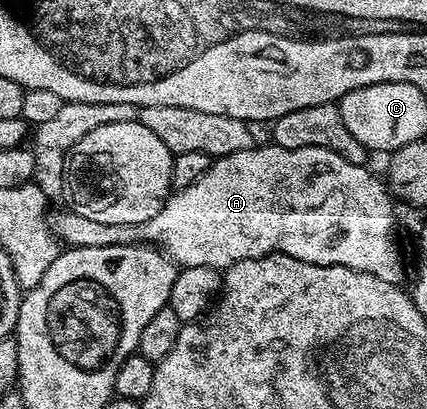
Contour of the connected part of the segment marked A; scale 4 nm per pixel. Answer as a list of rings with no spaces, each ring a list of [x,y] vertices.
[[[274,142],[266,143],[212,159],[209,170],[205,170],[197,182],[172,191],[161,210],[153,214],[149,222],[89,222],[89,218],[81,218],[81,214],[62,210],[56,216],[54,213],[53,231],[64,245],[73,248],[118,244],[158,246],[183,268],[209,266],[226,270],[245,258],[261,258],[280,252],[301,262],[313,262],[317,266],[345,266],[373,274],[373,278],[381,278],[381,282],[402,285],[408,279],[407,268],[403,265],[403,252],[395,237],[395,208],[391,205],[393,196],[388,185],[380,177],[379,181],[370,172],[370,167],[349,162],[333,150],[325,150],[321,146],[289,150]]]

